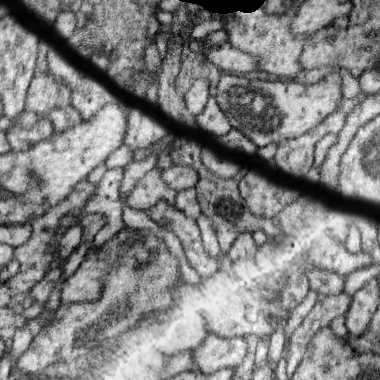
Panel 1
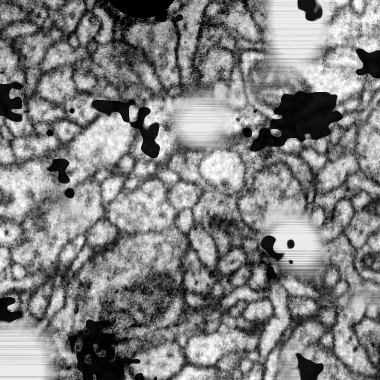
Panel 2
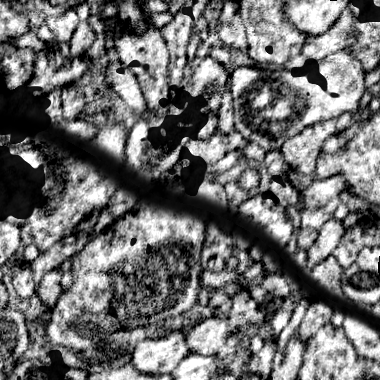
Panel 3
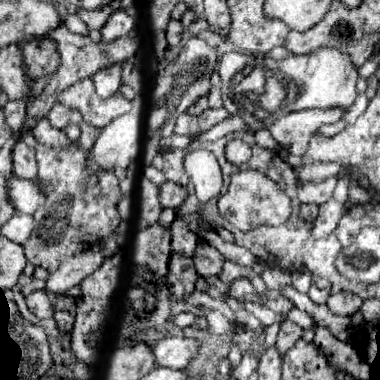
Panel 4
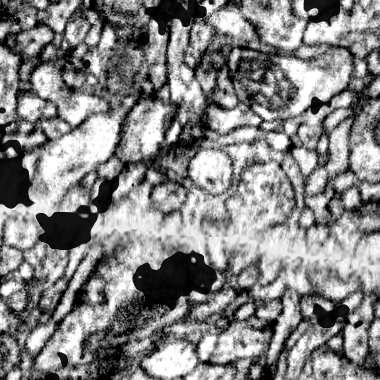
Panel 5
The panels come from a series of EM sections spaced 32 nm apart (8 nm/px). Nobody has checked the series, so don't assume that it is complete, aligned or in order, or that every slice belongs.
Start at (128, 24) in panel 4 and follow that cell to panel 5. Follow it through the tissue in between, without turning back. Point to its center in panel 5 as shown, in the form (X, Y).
(76, 31)

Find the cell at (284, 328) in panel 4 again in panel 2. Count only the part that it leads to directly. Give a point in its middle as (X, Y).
(307, 332)

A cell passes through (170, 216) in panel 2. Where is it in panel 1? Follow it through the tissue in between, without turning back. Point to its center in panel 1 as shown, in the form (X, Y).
(151, 189)

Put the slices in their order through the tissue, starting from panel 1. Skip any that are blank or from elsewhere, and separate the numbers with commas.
1, 5, 2, 3, 4

